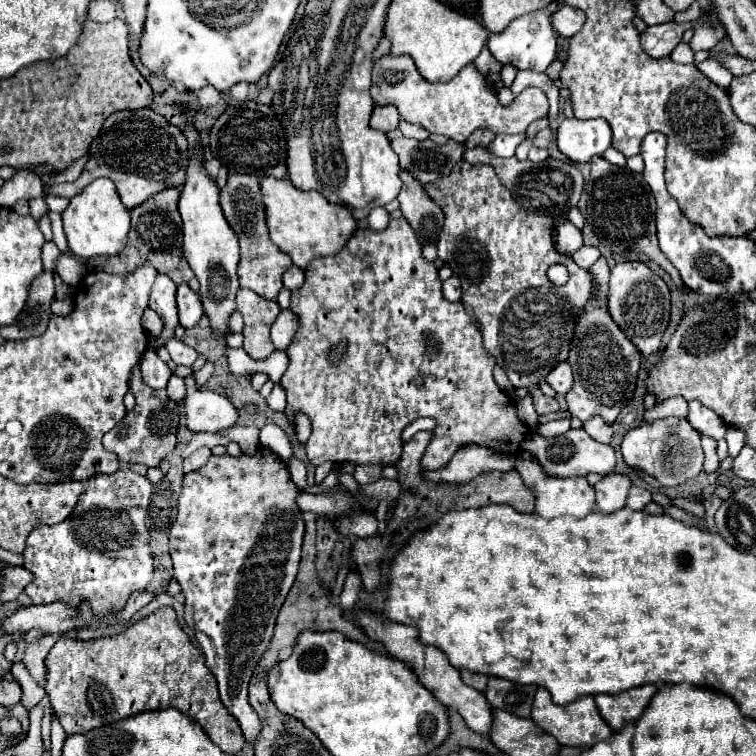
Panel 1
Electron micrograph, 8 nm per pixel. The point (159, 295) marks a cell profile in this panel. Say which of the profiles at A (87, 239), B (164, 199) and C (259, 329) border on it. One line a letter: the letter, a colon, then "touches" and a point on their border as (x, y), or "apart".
A: apart
B: touches (169, 278)
C: apart

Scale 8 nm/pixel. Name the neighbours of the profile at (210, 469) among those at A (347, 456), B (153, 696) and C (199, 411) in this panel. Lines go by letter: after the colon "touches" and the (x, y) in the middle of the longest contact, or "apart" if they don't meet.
A: apart
B: touches (218, 690)
C: apart

